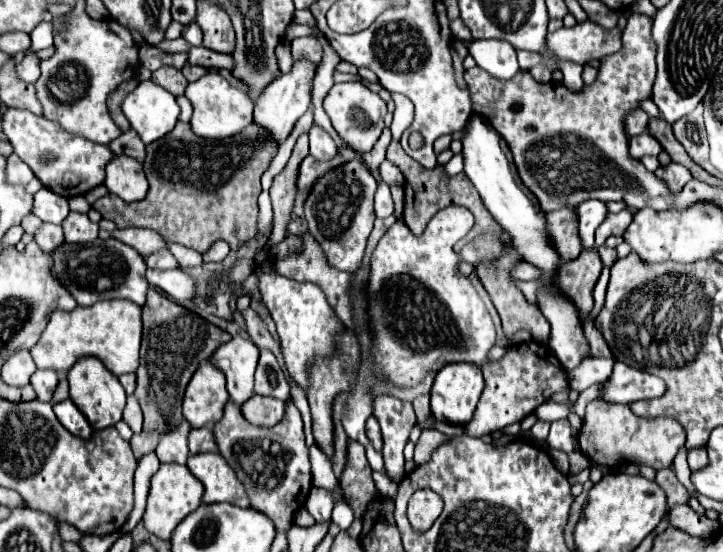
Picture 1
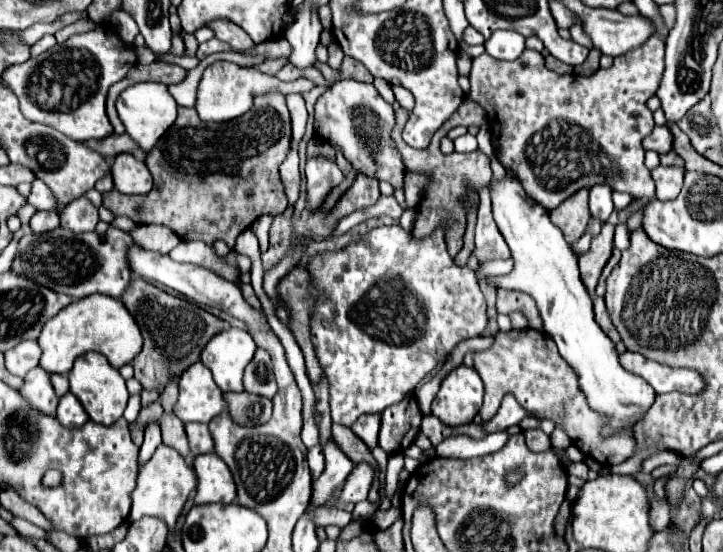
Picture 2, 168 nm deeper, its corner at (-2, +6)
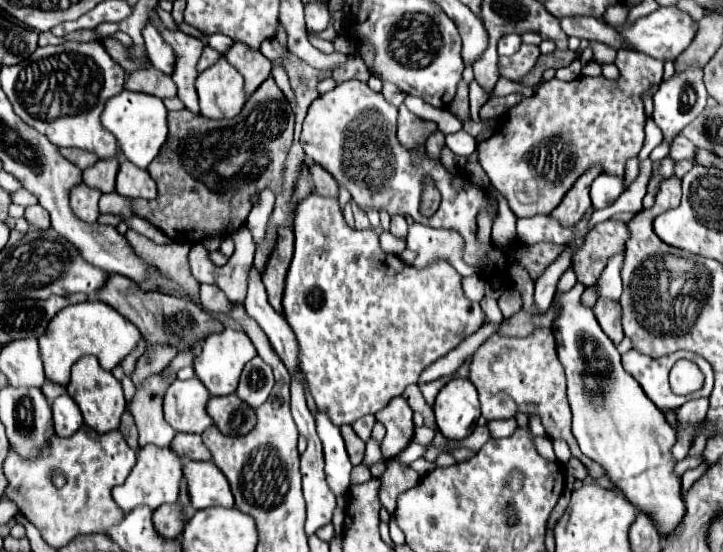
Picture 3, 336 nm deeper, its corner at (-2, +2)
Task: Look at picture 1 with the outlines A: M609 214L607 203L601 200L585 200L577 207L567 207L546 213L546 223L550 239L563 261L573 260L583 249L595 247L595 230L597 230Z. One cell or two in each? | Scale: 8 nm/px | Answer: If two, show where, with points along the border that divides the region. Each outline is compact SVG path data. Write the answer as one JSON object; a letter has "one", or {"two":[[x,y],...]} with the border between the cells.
{"A":{"two":[[577,207],[578,232],[583,248]]}}

